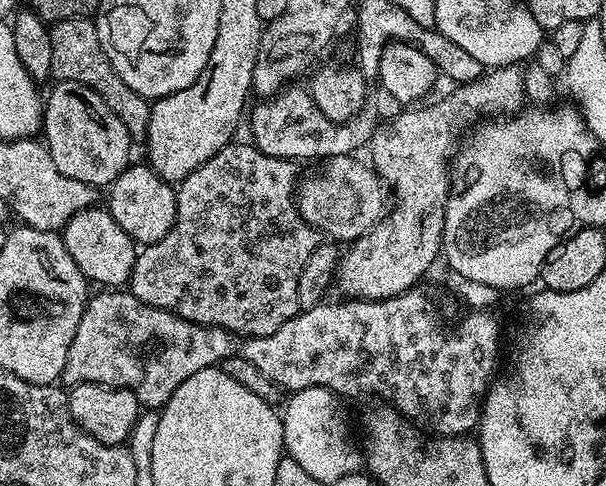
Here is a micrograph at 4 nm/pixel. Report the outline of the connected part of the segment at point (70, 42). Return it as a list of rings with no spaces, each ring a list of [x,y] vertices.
[[[75,16],[65,20],[57,20],[50,28],[50,54],[52,55],[53,81],[65,80],[78,82],[82,86],[90,86],[94,94],[98,94],[122,118],[126,130],[133,138],[144,138],[148,135],[150,122],[150,104],[145,97],[140,96],[114,70],[110,58],[102,50],[102,42],[98,42],[98,30],[95,19],[86,16]]]

